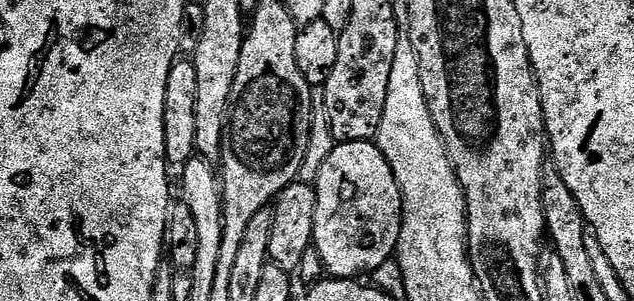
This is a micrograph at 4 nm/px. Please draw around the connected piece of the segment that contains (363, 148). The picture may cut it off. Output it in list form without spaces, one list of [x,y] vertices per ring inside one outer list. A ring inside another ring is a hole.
[[[374,141],[339,142],[332,145],[327,159],[319,166],[319,175],[313,179],[317,208],[315,209],[314,253],[319,253],[326,273],[332,278],[358,279],[359,274],[379,270],[396,257],[403,227],[403,197],[393,168]]]

